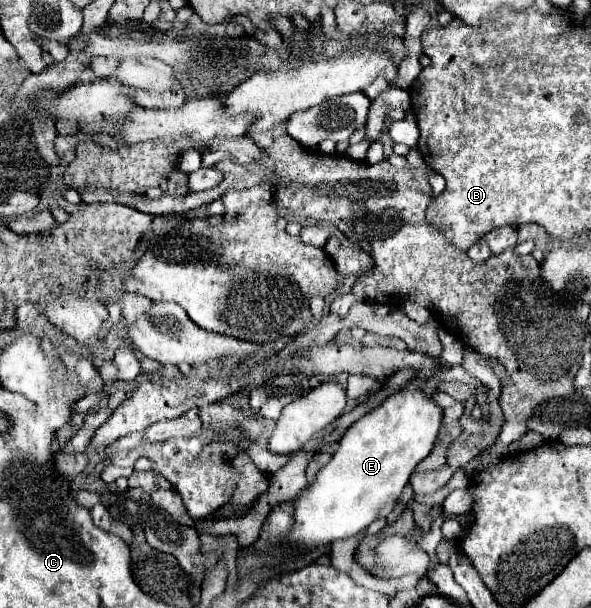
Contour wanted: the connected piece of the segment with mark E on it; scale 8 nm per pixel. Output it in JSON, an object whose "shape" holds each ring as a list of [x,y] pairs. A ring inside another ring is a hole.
{"shape":[[[414,376],[404,384],[402,390],[388,396],[378,408],[364,414],[346,430],[346,434],[338,442],[338,452],[334,452],[332,460],[318,472],[316,480],[306,486],[304,494],[296,502],[296,522],[288,536],[292,544],[314,548],[320,544],[336,542],[340,538],[348,538],[362,532],[368,524],[372,524],[378,518],[386,518],[392,512],[416,464],[422,462],[434,448],[442,422],[442,408],[434,402],[430,394],[426,394],[426,390],[422,388],[424,382],[424,378]]]}

